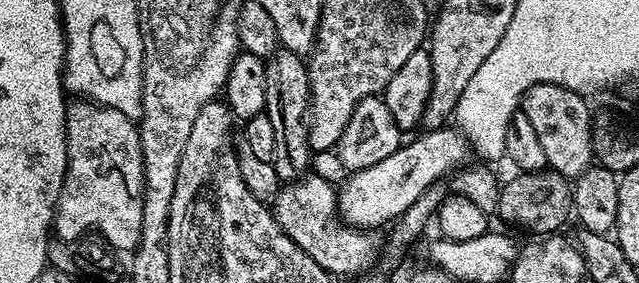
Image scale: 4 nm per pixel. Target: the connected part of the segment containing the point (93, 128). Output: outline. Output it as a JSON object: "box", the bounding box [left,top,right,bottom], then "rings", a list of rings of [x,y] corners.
{"box":[53,97,144,252],"rings":[[[85,97],[79,100],[79,103],[71,102],[66,109],[66,176],[54,212],[53,234],[60,239],[80,239],[97,233],[115,252],[133,252],[140,241],[140,221],[144,217],[144,165],[139,128],[135,120],[120,113],[120,109],[106,107]]]}

